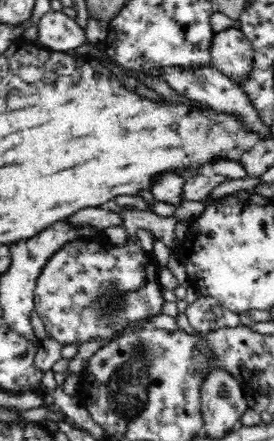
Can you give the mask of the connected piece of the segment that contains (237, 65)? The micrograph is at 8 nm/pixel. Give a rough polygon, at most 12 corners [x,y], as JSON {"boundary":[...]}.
{"boundary":[[241,29],[212,38],[211,64],[238,85],[254,69]]}

